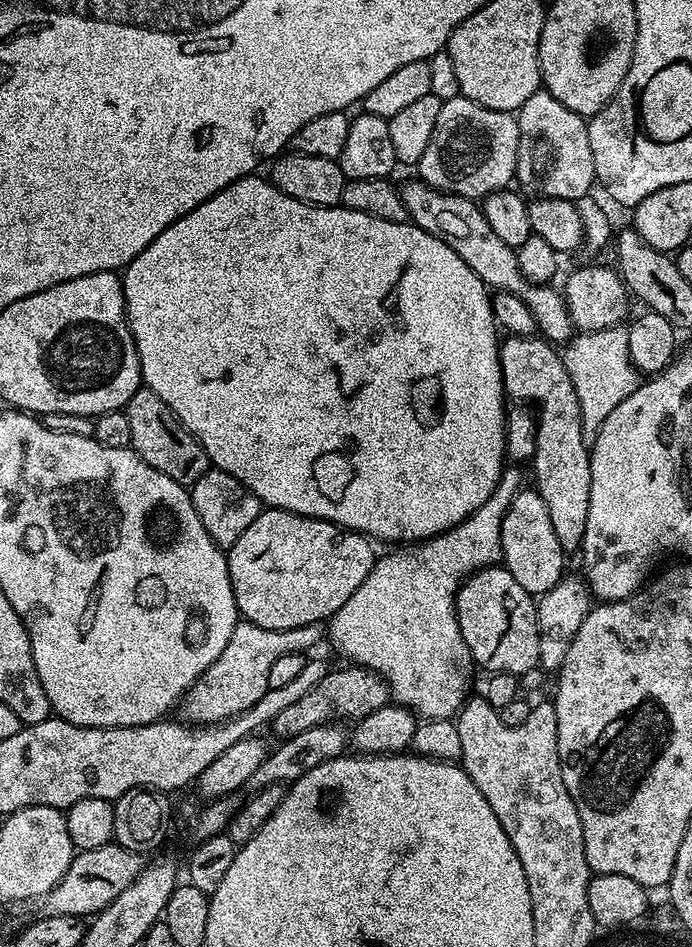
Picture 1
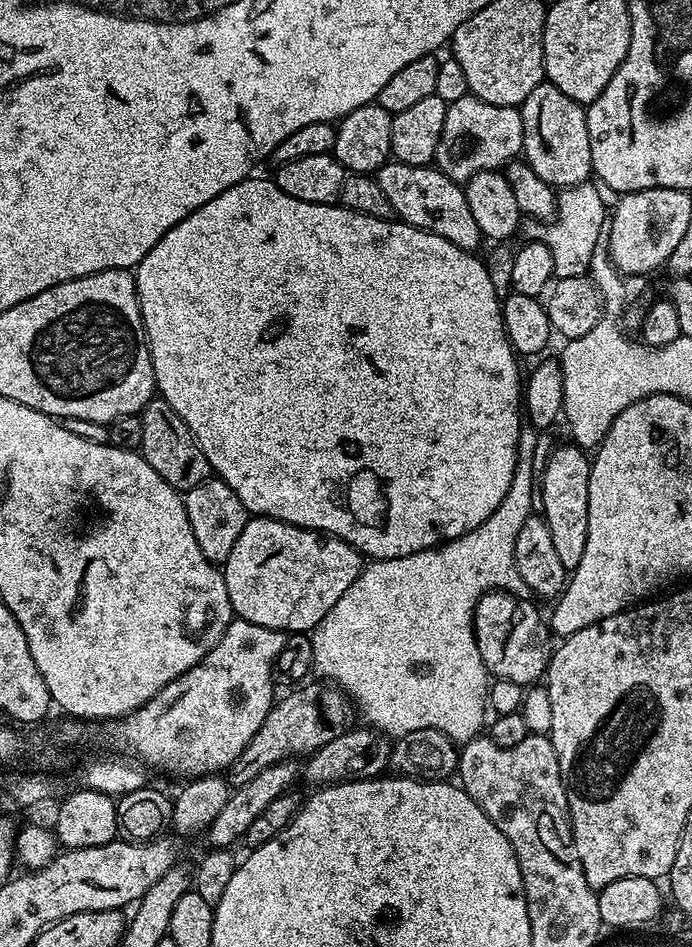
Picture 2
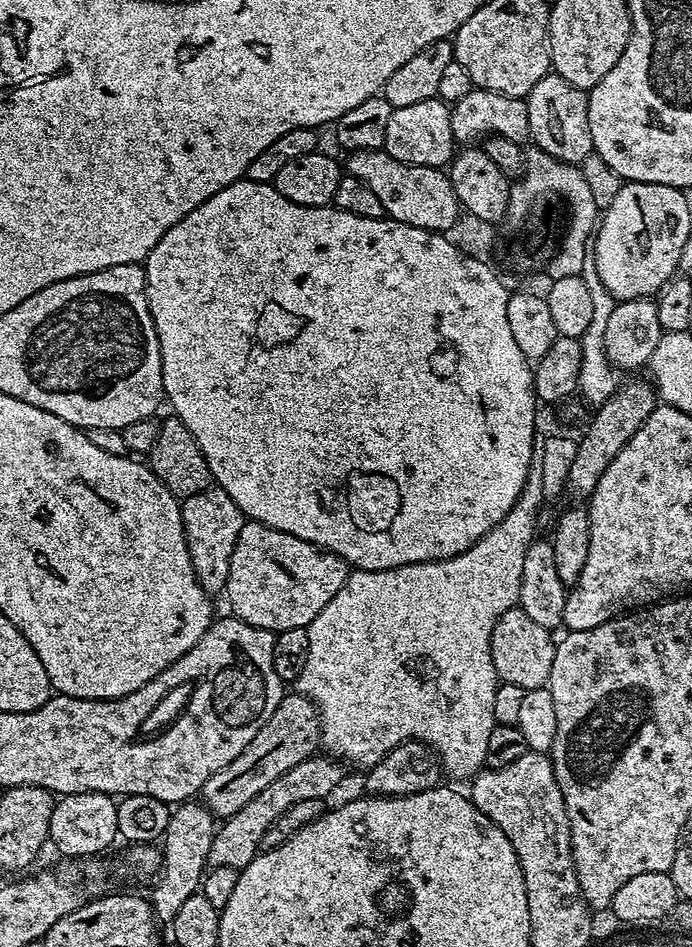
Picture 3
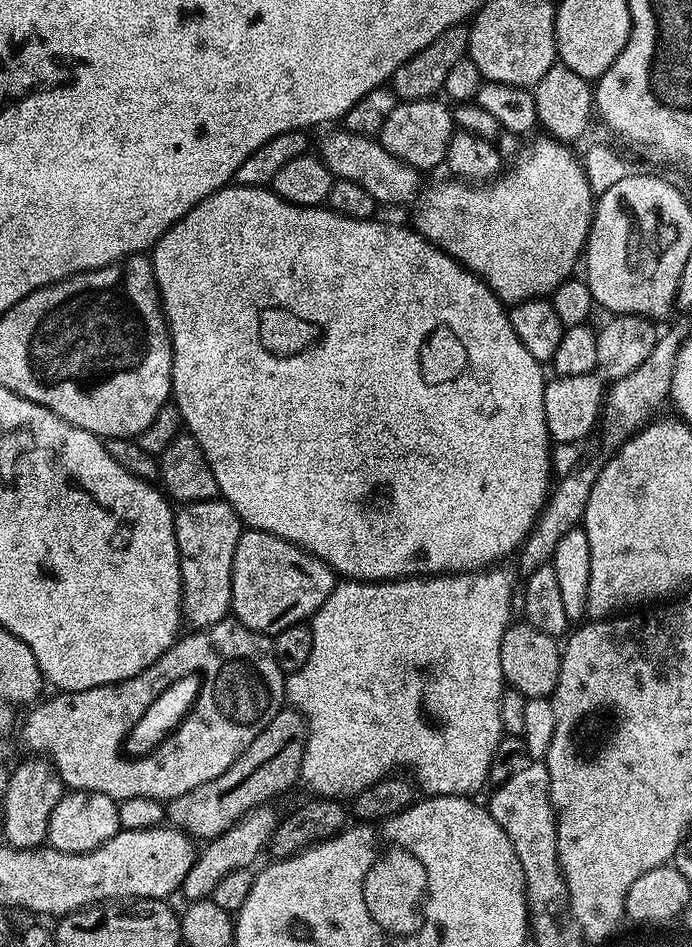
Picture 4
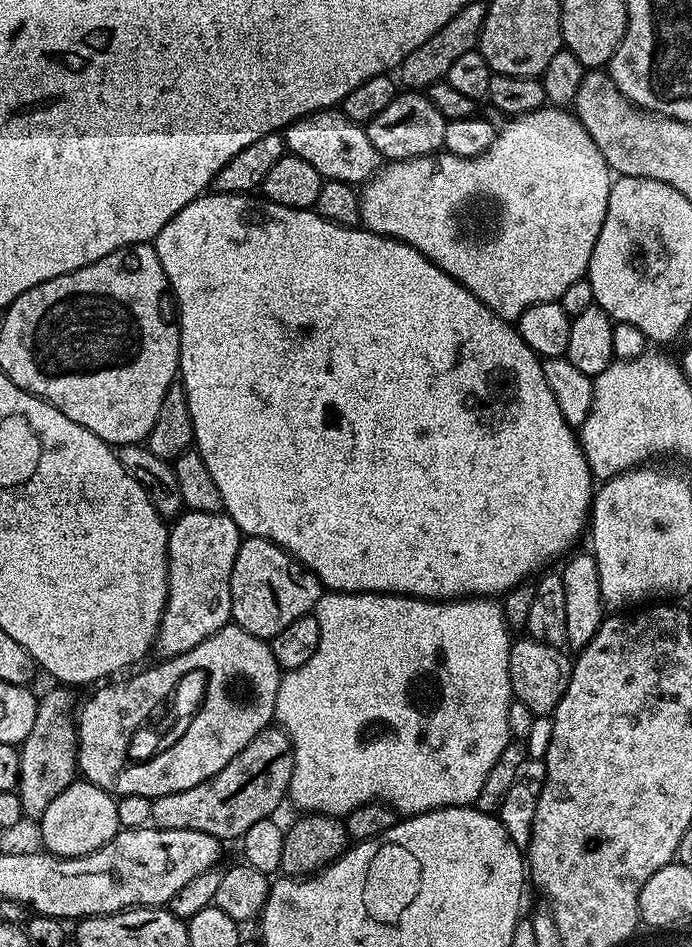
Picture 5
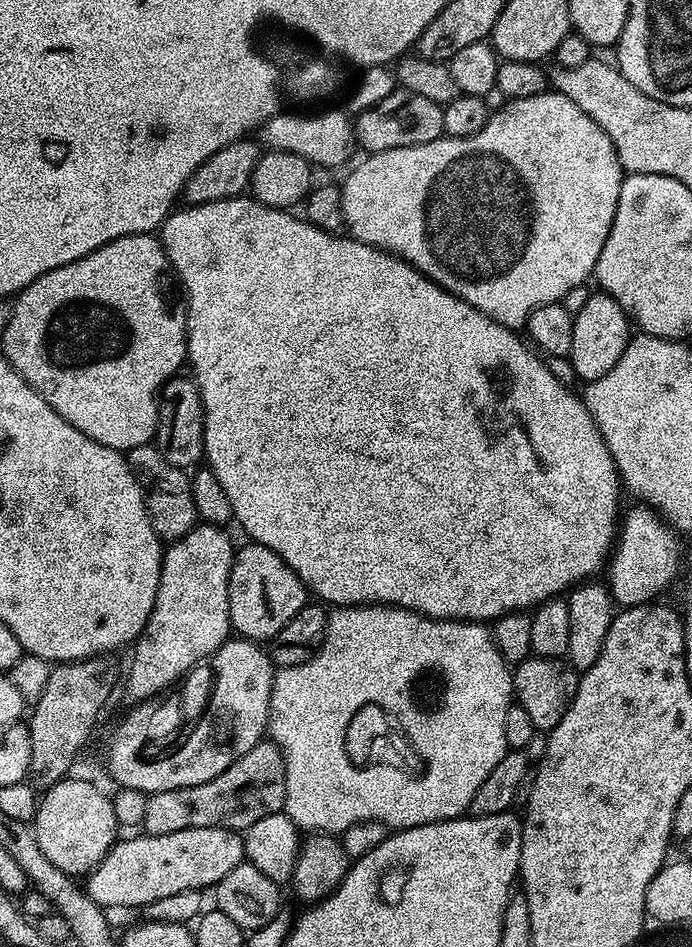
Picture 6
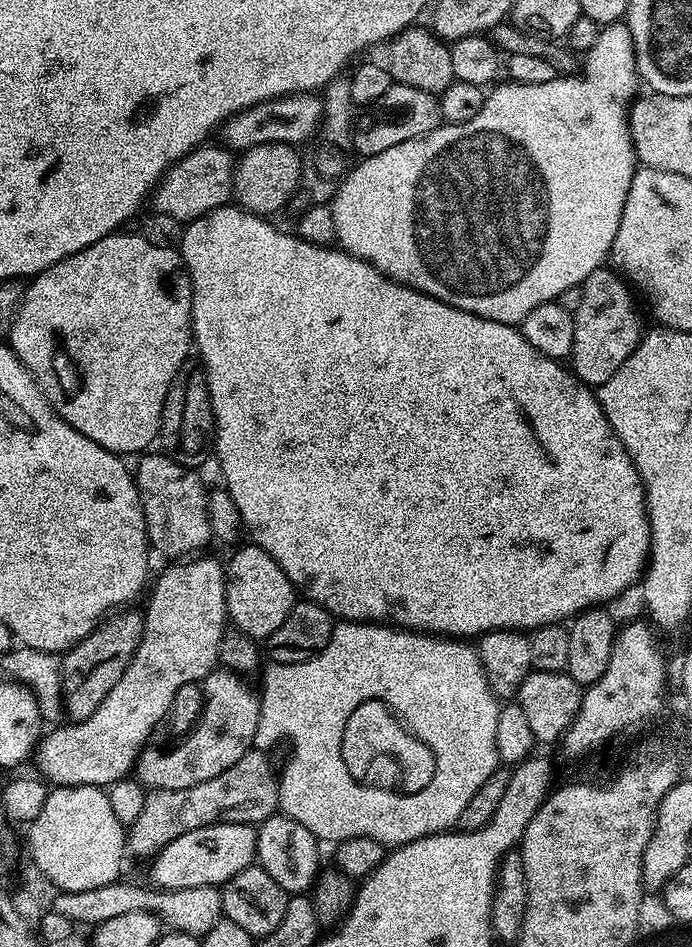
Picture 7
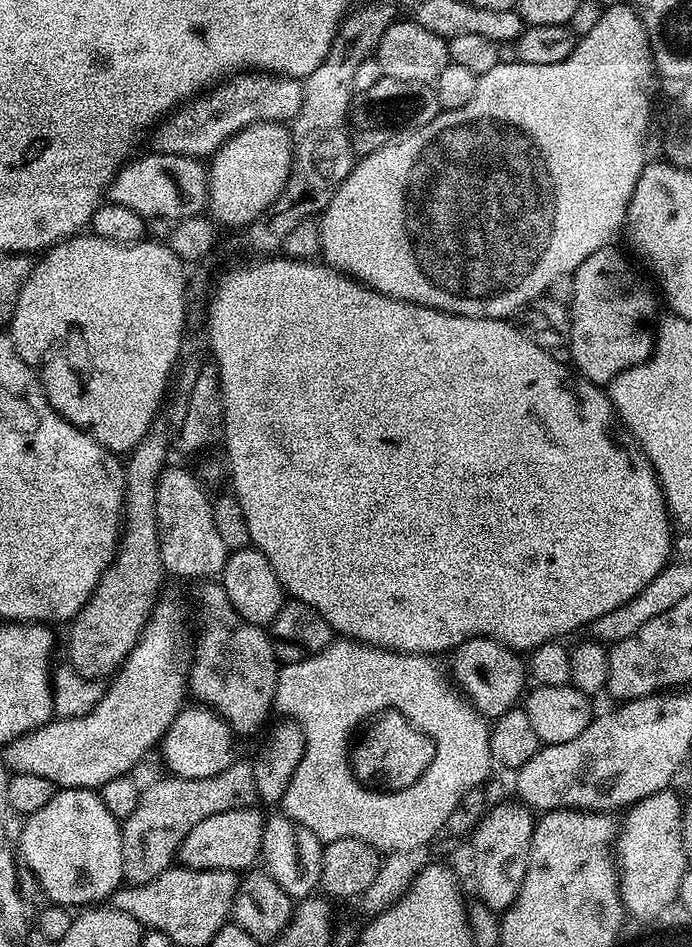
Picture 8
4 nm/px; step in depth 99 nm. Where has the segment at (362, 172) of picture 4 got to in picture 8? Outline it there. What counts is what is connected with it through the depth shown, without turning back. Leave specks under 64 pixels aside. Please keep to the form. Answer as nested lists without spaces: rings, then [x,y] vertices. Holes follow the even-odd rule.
[[[241,70],[187,99],[155,125],[155,151],[179,156],[211,158],[234,134],[251,124],[274,122],[287,125],[296,119],[304,102],[299,79],[263,70]]]

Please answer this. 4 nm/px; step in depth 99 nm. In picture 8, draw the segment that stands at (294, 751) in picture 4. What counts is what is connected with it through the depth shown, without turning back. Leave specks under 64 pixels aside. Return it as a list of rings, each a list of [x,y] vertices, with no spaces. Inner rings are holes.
[[[237,759],[222,774],[214,774],[210,778],[182,778],[181,776],[165,775],[165,780],[156,780],[149,788],[145,787],[140,794],[138,806],[134,806],[134,814],[122,821],[122,870],[124,880],[129,885],[146,884],[158,878],[163,871],[173,867],[182,842],[198,822],[206,822],[214,814],[222,814],[235,808],[251,808],[257,803],[254,780],[254,766],[248,760]]]

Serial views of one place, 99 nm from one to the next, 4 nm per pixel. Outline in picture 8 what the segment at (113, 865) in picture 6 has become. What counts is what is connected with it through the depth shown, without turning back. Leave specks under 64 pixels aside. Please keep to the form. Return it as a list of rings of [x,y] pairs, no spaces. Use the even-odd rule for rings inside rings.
[[[259,807],[235,808],[222,814],[214,814],[206,818],[206,822],[198,822],[190,834],[182,842],[178,860],[185,868],[194,870],[230,870],[237,874],[251,869],[255,860],[261,859],[263,846],[263,830],[266,821],[265,814],[259,812]]]

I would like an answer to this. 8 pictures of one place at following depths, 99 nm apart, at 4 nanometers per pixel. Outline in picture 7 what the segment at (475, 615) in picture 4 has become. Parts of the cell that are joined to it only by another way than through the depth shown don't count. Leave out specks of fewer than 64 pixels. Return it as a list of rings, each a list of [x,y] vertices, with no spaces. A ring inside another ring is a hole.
[[[350,620],[333,627],[330,642],[314,658],[297,664],[269,663],[268,669],[263,669],[264,692],[259,693],[260,717],[252,743],[257,749],[268,750],[271,744],[288,740],[292,747],[278,778],[279,811],[305,825],[309,823],[308,816],[324,816],[324,836],[331,842],[350,838],[374,838],[379,844],[388,840],[407,842],[455,829],[466,802],[501,767],[494,737],[502,704],[488,684],[479,651],[468,644],[471,643],[460,638],[413,632],[387,622]],[[367,700],[383,700],[405,725],[425,724],[436,728],[442,736],[442,749],[435,751],[436,769],[432,779],[423,786],[398,792],[371,788],[352,777],[349,761],[345,753],[344,756],[340,753],[340,744],[342,748],[344,727],[350,714]]]

